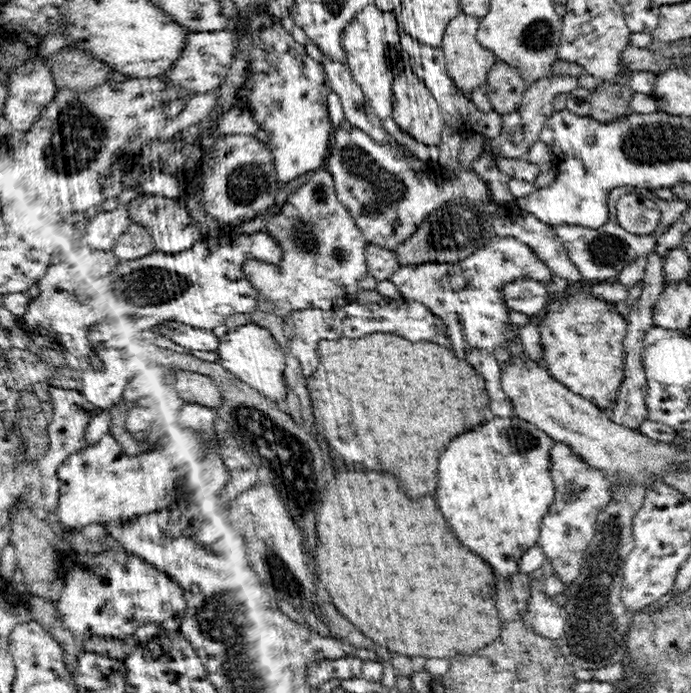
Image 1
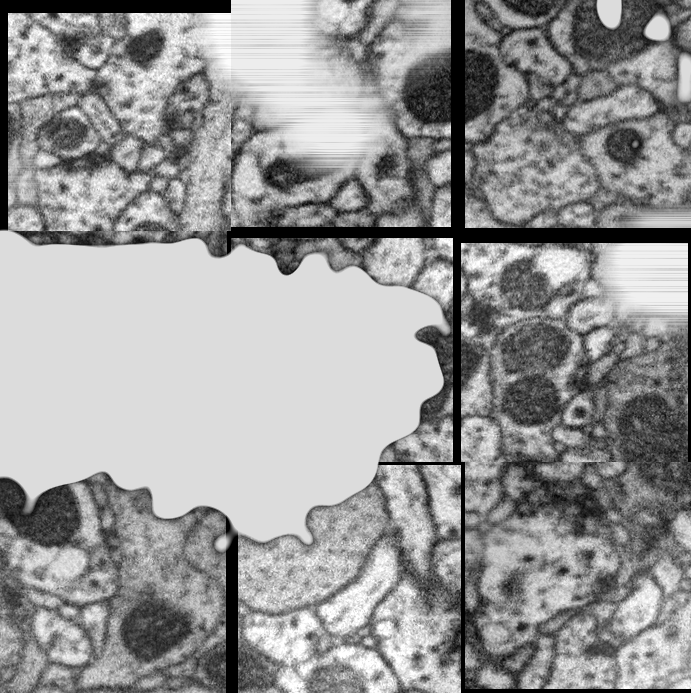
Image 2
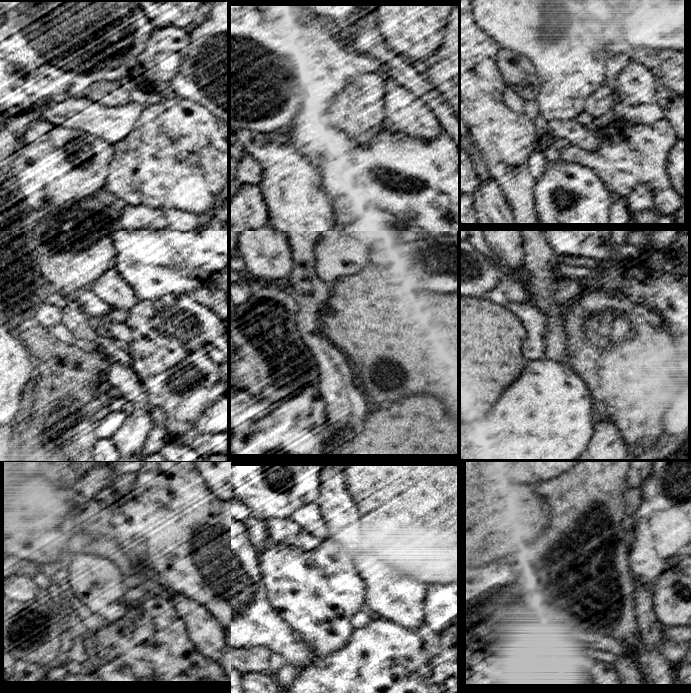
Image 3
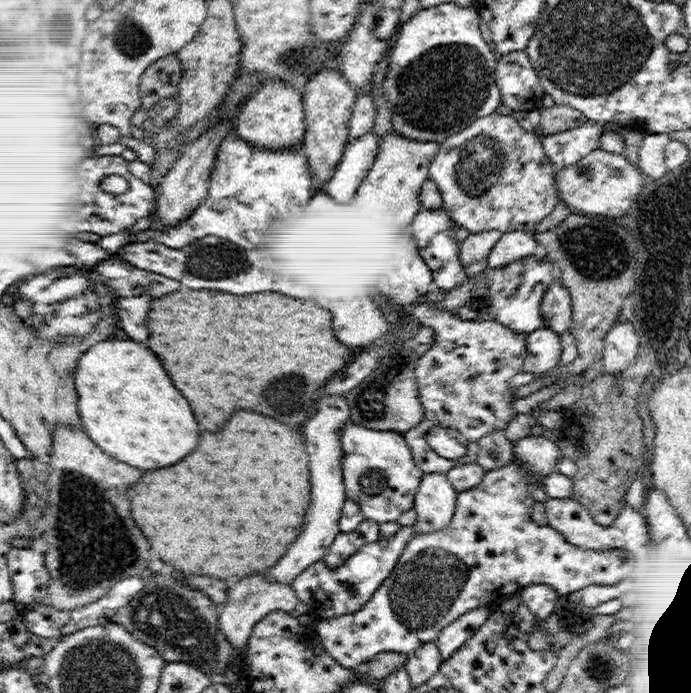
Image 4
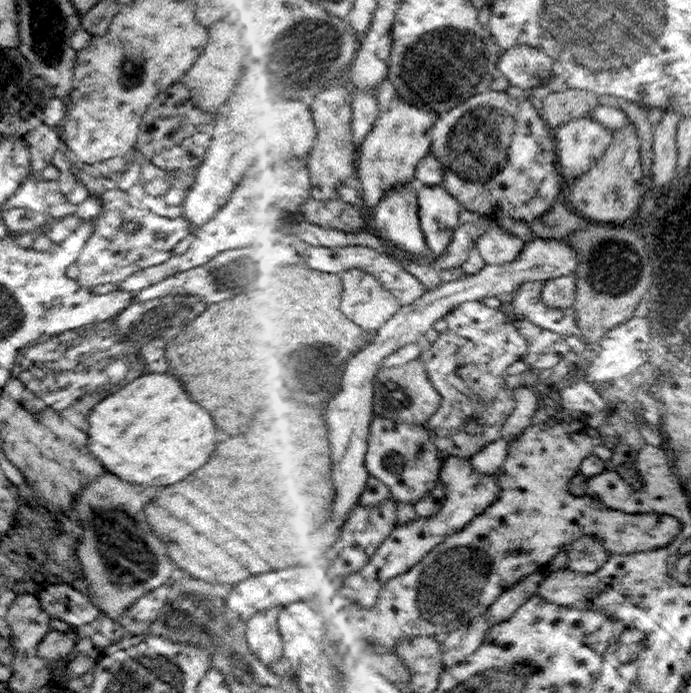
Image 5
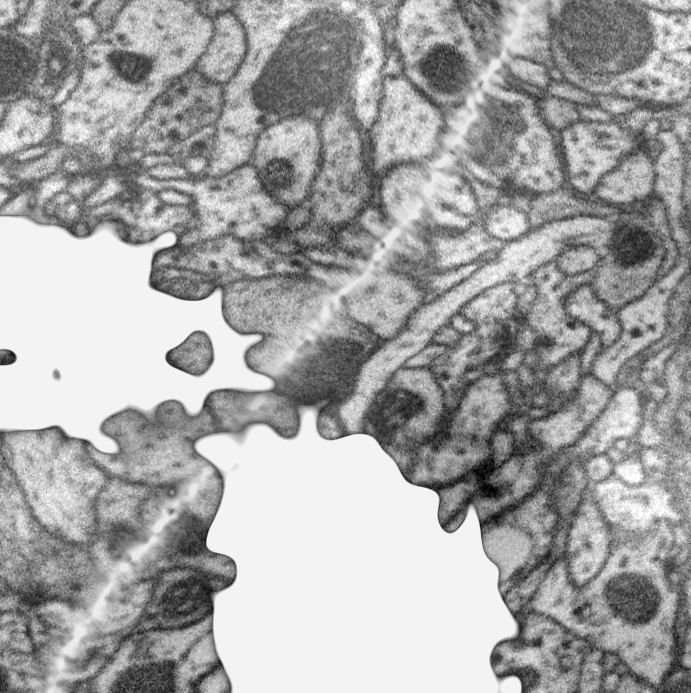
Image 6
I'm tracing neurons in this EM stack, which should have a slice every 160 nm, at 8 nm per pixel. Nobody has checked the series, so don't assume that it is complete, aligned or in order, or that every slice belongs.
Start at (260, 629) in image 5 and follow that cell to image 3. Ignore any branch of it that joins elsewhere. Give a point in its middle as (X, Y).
(391, 596)

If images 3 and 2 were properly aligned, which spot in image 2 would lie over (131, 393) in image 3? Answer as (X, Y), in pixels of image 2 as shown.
(583, 412)

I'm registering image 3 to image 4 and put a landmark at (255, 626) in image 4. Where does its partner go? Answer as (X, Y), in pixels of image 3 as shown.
(402, 629)

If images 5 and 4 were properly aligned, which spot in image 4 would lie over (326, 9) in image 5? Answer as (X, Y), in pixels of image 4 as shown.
(331, 17)

